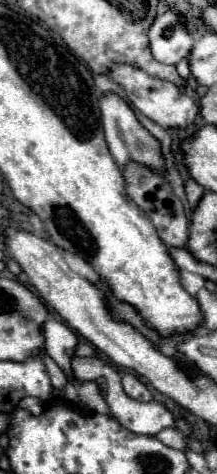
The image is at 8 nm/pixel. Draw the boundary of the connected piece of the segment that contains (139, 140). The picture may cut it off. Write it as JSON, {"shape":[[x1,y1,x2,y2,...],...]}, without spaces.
{"shape":[[107,93,101,99,101,123,103,123,103,131,105,131,105,141,109,145,113,159,117,161,117,165,123,167,127,161,139,161,143,165,149,165,155,171,163,169,163,157,161,157,161,149,159,149,159,141,137,121,131,107,119,95]]}

